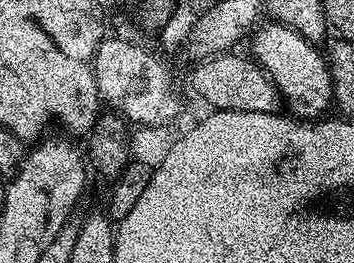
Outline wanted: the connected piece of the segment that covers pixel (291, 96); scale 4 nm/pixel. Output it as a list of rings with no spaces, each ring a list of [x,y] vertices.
[[[270,23],[262,29],[262,27],[254,30],[253,36],[250,38],[251,49],[255,52],[254,60],[267,76],[270,77],[272,83],[279,91],[280,98],[285,99],[285,105],[289,110],[290,116],[295,119],[319,119],[324,116],[323,113],[327,108],[331,109],[332,100],[332,83],[331,83],[331,66],[328,65],[328,58],[318,53],[316,46],[310,41],[306,41],[301,35],[297,35],[297,31],[293,31],[289,27],[278,23]]]

